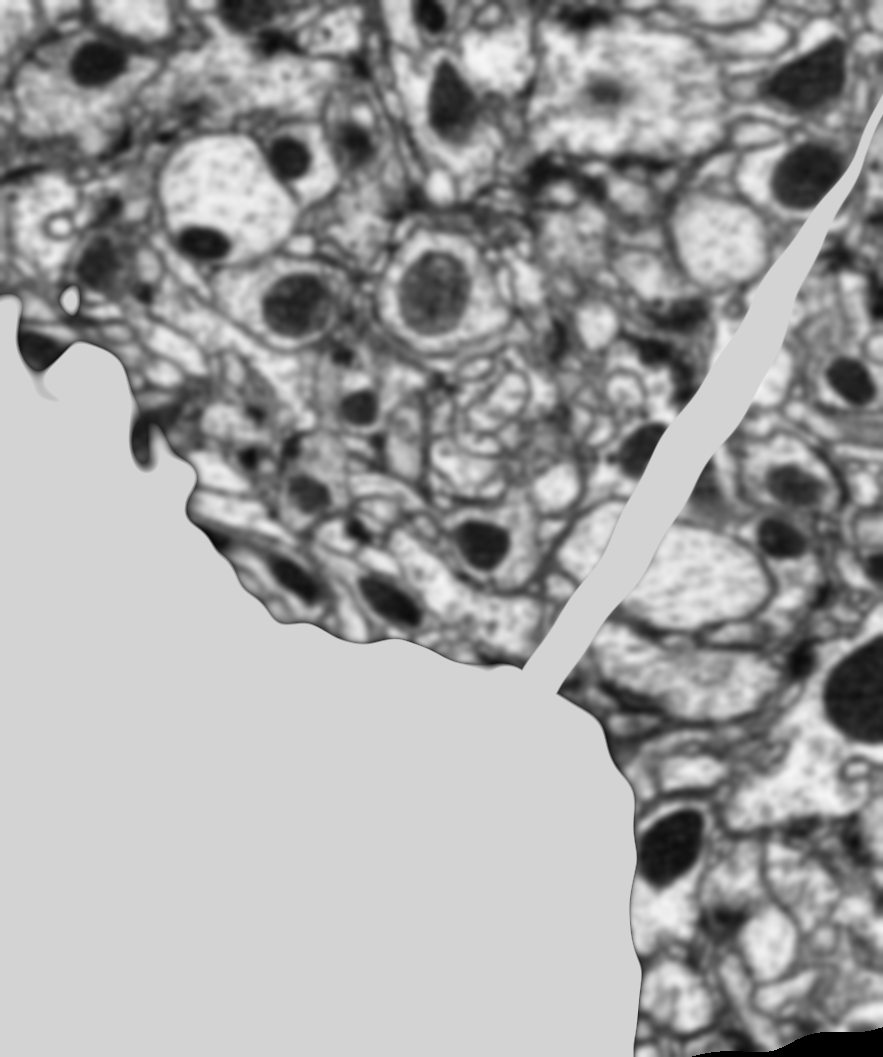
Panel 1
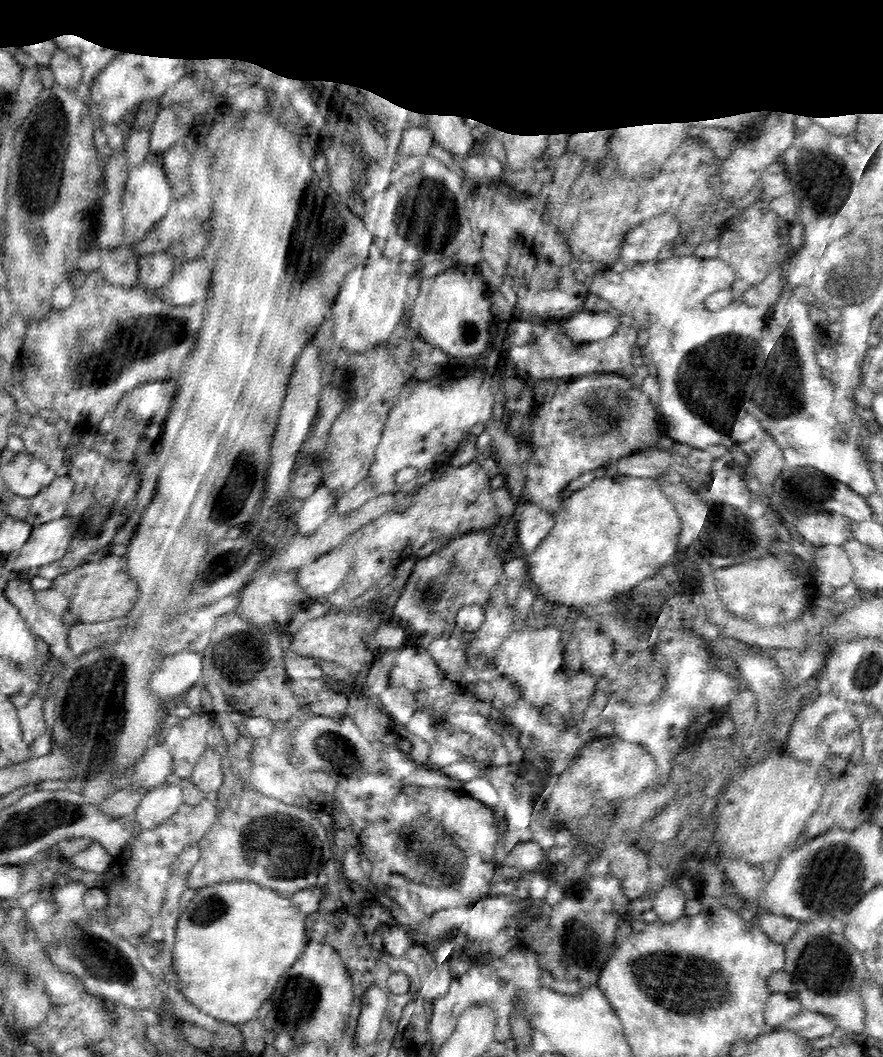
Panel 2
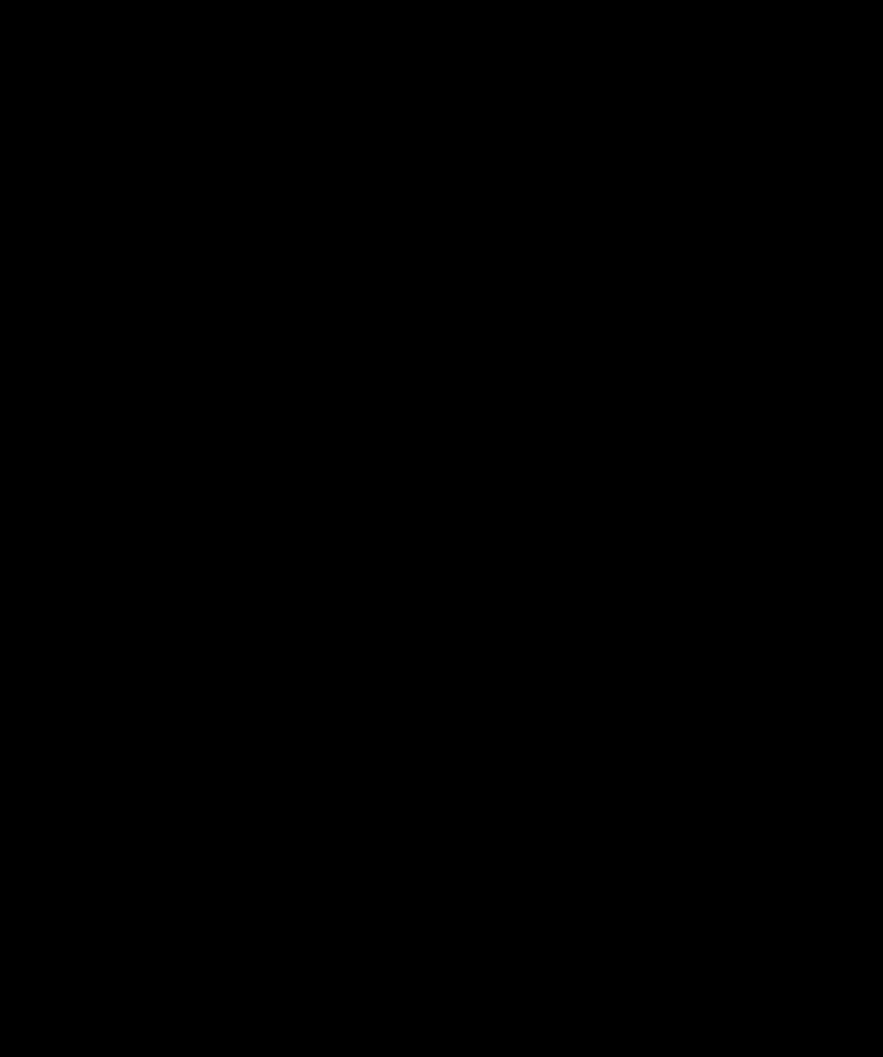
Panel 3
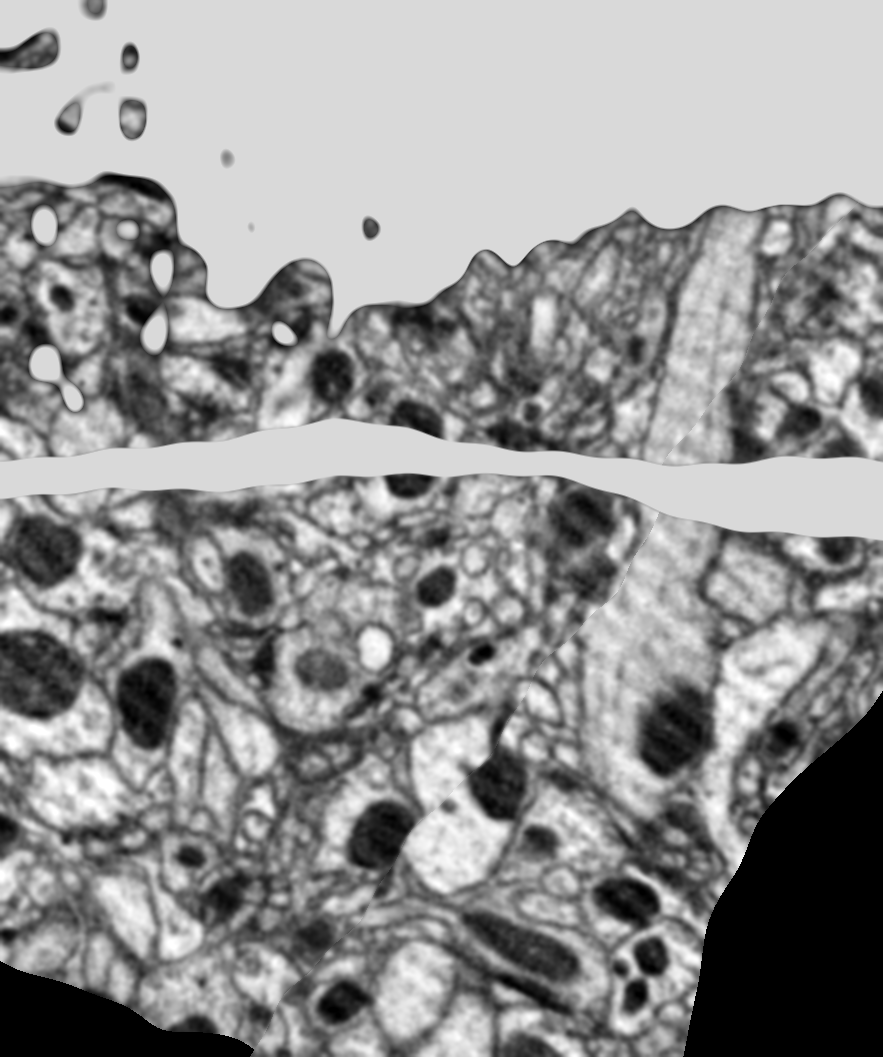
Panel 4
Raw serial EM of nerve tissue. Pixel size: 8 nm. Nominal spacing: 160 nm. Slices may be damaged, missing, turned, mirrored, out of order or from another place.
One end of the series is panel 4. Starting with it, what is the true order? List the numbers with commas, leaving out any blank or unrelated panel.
4, 2, 1

